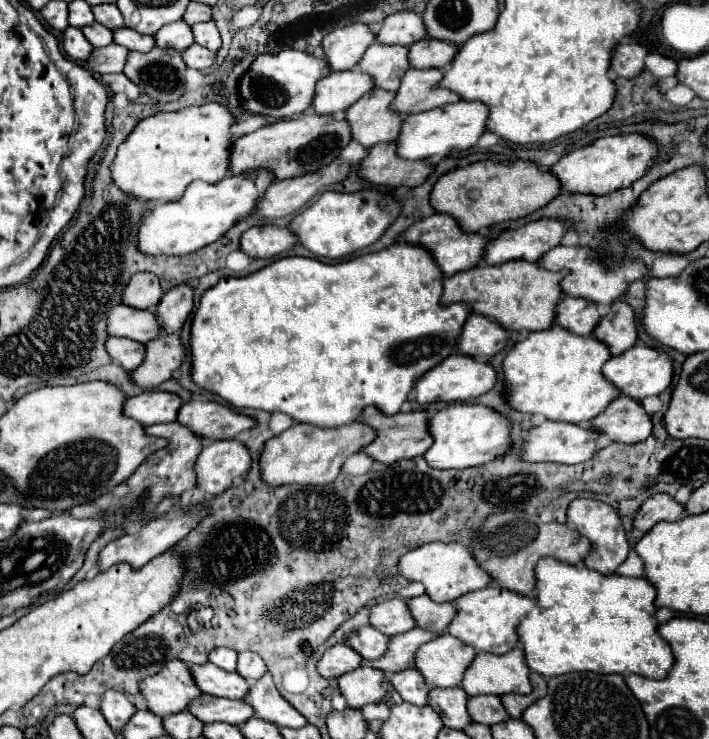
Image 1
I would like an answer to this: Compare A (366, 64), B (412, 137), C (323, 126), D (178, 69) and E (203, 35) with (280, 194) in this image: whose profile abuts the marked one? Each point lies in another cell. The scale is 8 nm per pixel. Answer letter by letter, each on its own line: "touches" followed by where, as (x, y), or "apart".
A: apart
B: apart
C: touches (305, 174)
D: apart
E: apart

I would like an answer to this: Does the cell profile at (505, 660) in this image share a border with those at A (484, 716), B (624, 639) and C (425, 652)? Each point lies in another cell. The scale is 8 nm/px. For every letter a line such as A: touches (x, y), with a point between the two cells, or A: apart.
A: touches (486, 693)
B: touches (524, 658)
C: touches (467, 669)

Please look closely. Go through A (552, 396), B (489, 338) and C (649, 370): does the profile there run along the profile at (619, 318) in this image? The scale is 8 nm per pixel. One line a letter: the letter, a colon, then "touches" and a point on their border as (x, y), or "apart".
A: touches (603, 343)
B: apart
C: touches (625, 350)

